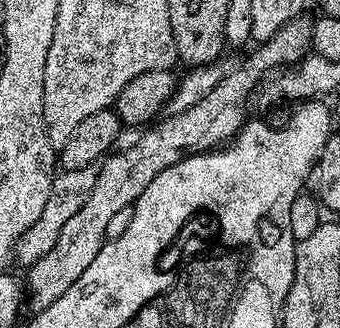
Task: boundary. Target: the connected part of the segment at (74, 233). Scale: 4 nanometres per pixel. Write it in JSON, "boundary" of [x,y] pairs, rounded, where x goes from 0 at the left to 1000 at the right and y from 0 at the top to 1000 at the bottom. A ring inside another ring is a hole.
{"boundary":[[[882,49],[850,61],[797,116],[782,119],[738,165],[738,180],[718,201],[703,201],[691,216],[659,223],[656,238],[579,317],[526,348],[491,354],[482,372],[459,369],[418,399],[421,409],[388,445],[365,457],[341,454],[300,485],[291,506],[285,561],[274,561],[274,585],[262,585],[262,610],[238,622],[191,695],[179,695],[179,720],[168,720],[168,744],[132,768],[106,799],[88,802],[91,823],[74,845],[74,896],[85,912],[94,948],[112,951],[144,939],[156,915],[191,902],[209,869],[232,851],[238,829],[274,805],[285,768],[297,768],[303,741],[318,735],[315,686],[344,646],[394,631],[397,613],[450,561],[450,549],[485,512],[521,500],[535,482],[562,470],[594,470],[612,457],[635,454],[647,439],[665,436],[691,418],[721,381],[715,360],[715,308],[735,287],[753,284],[756,265],[776,238],[803,213],[868,198],[903,174],[915,152],[915,73],[918,58]]]}

